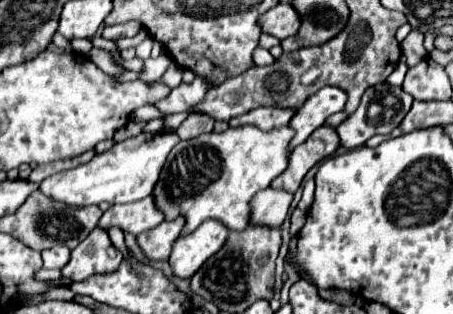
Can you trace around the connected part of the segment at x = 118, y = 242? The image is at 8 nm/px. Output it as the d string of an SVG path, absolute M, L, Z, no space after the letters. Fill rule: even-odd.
M111 227L106 231L108 232L113 245L123 253L124 259L127 259L127 257L129 257L129 250L125 244L123 231L118 227Z

